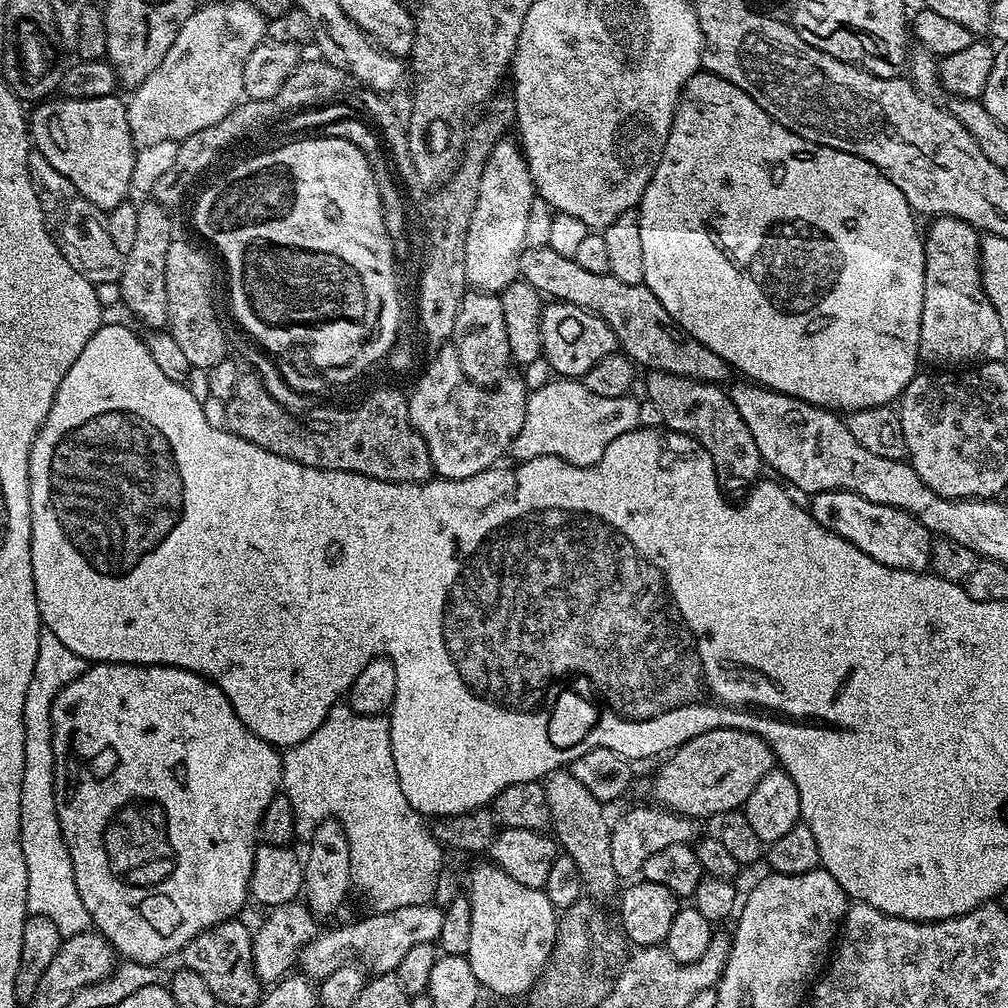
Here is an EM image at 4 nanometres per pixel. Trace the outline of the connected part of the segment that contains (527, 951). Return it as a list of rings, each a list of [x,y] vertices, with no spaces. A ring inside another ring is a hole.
[[[491,862],[480,864],[473,870],[466,892],[470,904],[471,923],[467,957],[474,978],[478,978],[481,989],[488,991],[489,988],[496,996],[523,997],[542,974],[552,953],[552,947],[556,941],[557,908],[550,902],[543,888],[522,886],[522,882],[514,882],[510,874],[506,874],[498,864]]]

